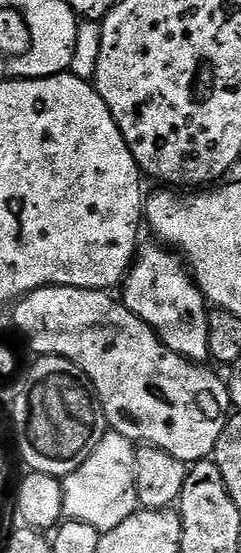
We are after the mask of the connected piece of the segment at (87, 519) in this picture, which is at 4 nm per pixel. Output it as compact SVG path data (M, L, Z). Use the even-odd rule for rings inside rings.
M113 429L107 430L100 445L92 449L92 457L62 479L63 516L72 521L84 521L84 525L92 525L103 533L124 525L124 521L140 509L137 477L138 452L134 440Z

